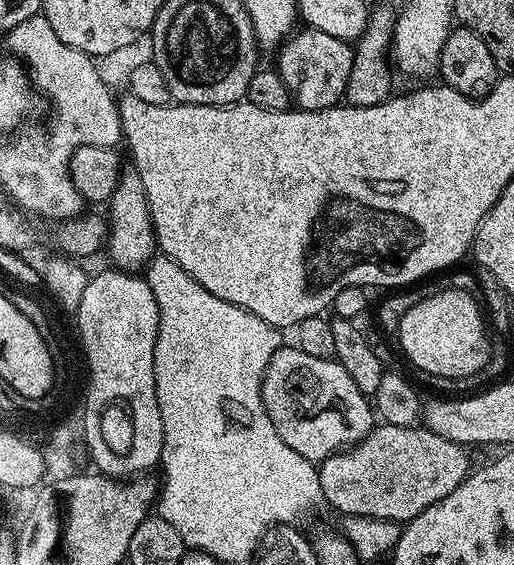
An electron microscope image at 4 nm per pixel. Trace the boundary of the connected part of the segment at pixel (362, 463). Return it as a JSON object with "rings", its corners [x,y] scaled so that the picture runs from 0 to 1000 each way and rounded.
{"rings":[[[759,749],[728,754],[714,775],[669,798],[654,798],[621,821],[621,858],[634,892],[642,890],[671,915],[730,915],[757,919],[782,929],[807,917],[823,901],[846,894],[846,887],[862,887],[911,844],[916,821],[912,805],[895,784],[870,781],[870,773],[854,773],[854,766],[839,766],[823,752],[778,756]]]}

